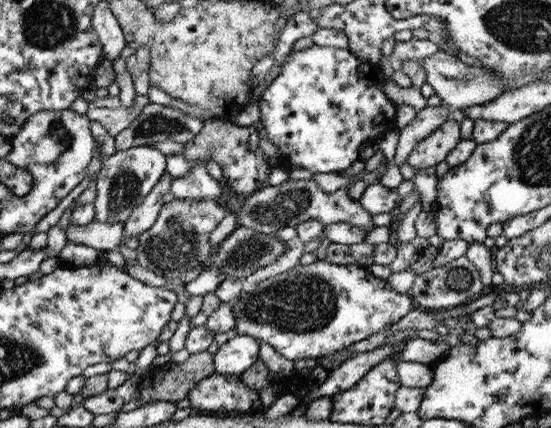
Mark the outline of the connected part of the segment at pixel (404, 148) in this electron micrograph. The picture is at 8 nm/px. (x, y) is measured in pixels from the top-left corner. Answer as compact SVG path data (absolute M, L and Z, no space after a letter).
M425 105L414 118L402 129L398 130L398 139L395 147L393 160L395 164L405 163L408 153L431 132L434 132L443 122L449 118L450 109L447 106Z

